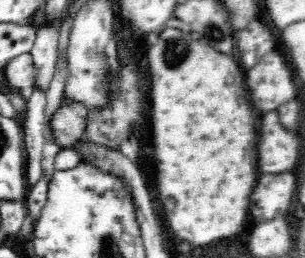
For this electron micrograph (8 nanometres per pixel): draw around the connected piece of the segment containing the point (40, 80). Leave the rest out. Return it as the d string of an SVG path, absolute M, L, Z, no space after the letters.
M47 24L38 30L36 41L30 53L36 69L32 90L46 96L54 80L58 60L58 38L60 31L57 24Z

